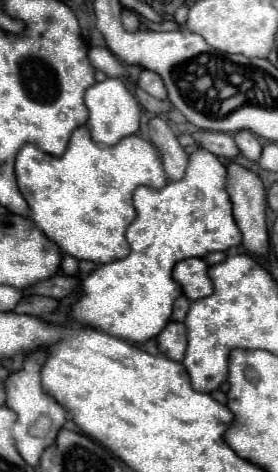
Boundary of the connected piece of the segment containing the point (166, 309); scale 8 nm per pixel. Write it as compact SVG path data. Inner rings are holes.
M195 151L189 155L187 173L179 183L169 183L163 189L149 189L139 187L133 195L133 205L137 211L135 221L127 229L127 241L131 247L131 253L125 259L101 265L93 269L87 277L81 279L81 297L71 305L69 319L75 325L91 327L105 331L113 337L125 337L129 343L145 343L163 331L163 327L171 319L173 303L183 293L181 285L173 279L173 267L191 257L205 257L213 251L227 251L231 247L237 247L241 243L241 231L237 229L231 213L231 201L225 191L225 167L209 151Z

